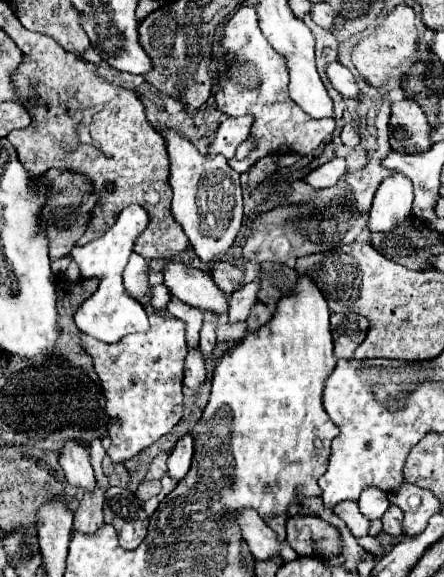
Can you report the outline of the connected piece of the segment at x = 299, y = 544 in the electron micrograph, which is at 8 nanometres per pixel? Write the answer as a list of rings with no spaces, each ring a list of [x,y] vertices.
[[[312,515],[288,517],[286,541],[298,555],[330,559],[340,553],[340,535],[332,525]]]

